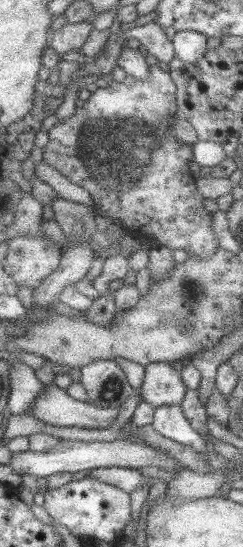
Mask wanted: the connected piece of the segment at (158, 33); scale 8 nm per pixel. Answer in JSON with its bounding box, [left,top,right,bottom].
[122,21,177,64]

